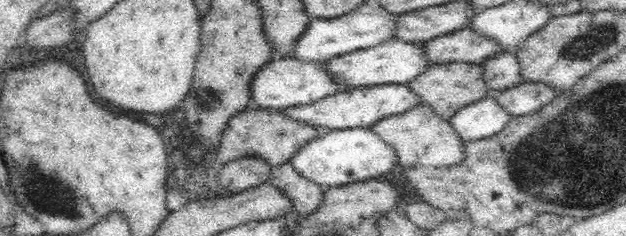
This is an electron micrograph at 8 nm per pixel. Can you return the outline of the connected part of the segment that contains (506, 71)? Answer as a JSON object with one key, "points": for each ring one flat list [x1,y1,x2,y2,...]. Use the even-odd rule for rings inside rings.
{"points":[[499,52,481,65,484,66,484,80,489,90,505,91,524,82,519,60,513,53]]}

